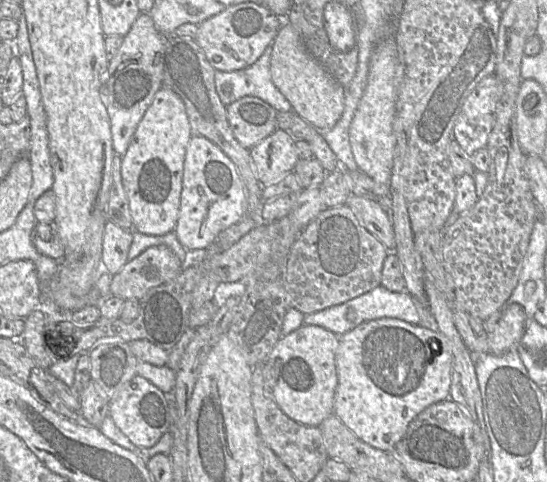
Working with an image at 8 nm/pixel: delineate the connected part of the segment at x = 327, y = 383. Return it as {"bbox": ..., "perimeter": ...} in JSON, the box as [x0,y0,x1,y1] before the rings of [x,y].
{"bbox":[262,324,338,426],"perimeter":[[[303,324],[288,335],[282,336],[262,361],[266,390],[272,394],[288,417],[305,426],[318,426],[334,414],[334,398],[338,384],[338,346],[338,335],[321,326]]]}

